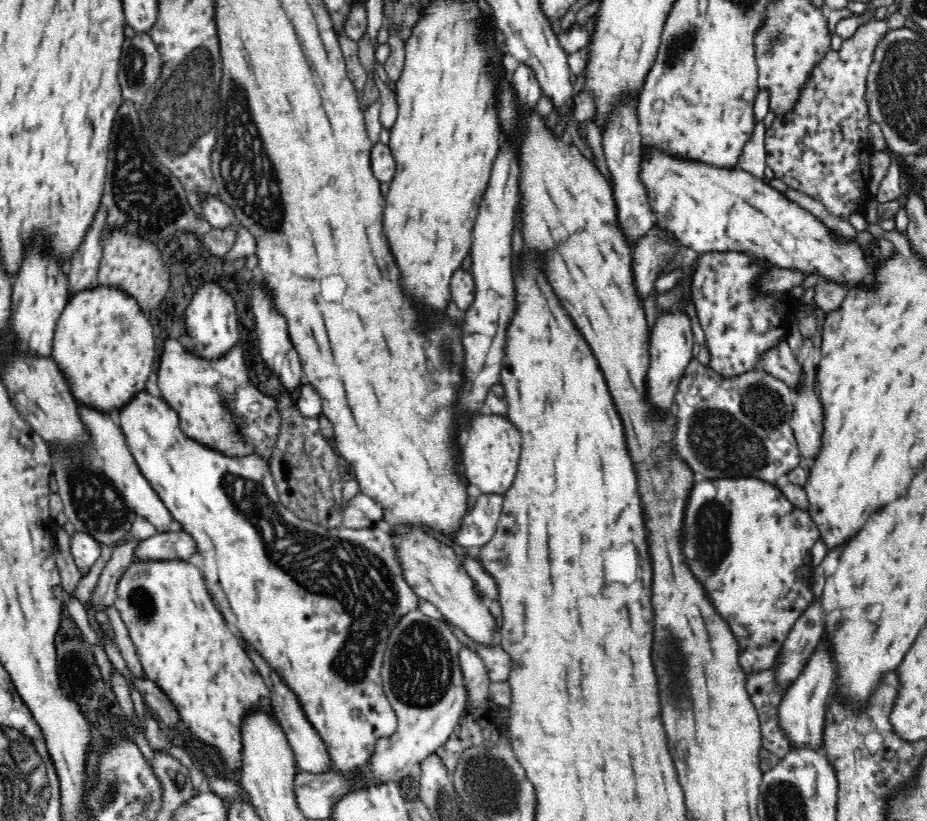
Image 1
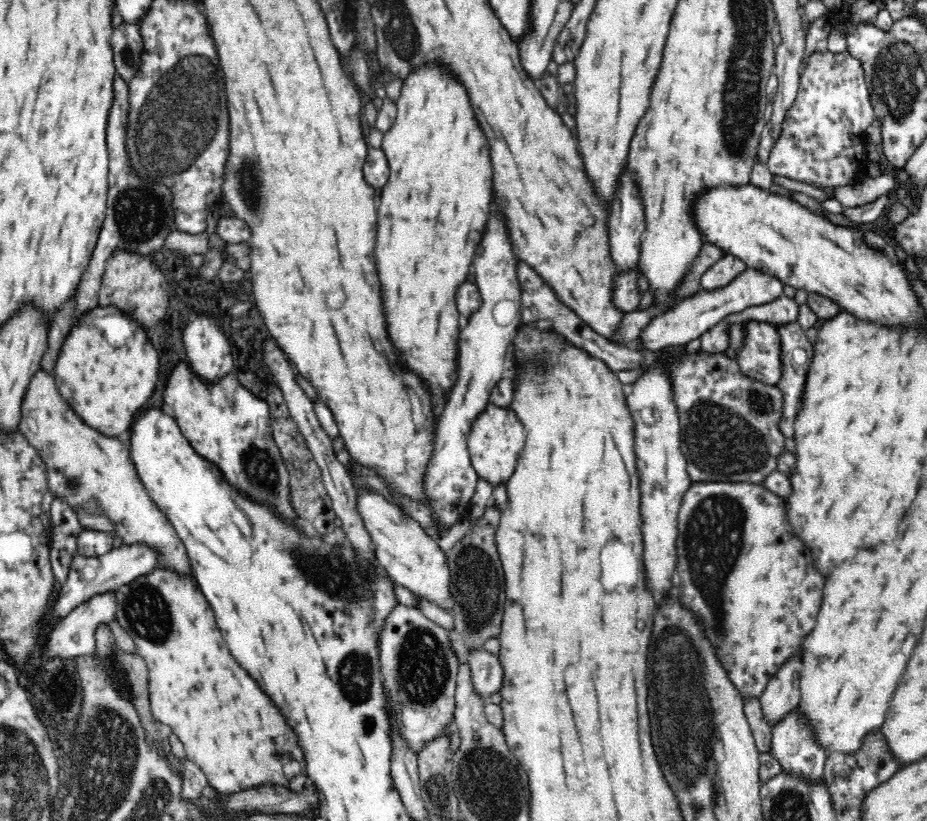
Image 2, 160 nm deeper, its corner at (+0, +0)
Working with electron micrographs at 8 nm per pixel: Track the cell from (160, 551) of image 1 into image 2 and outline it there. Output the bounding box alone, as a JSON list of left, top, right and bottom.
[50,544,156,625]

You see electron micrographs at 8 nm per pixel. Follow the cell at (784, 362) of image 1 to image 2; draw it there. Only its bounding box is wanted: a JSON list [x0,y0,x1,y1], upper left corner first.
[736,321,782,386]

